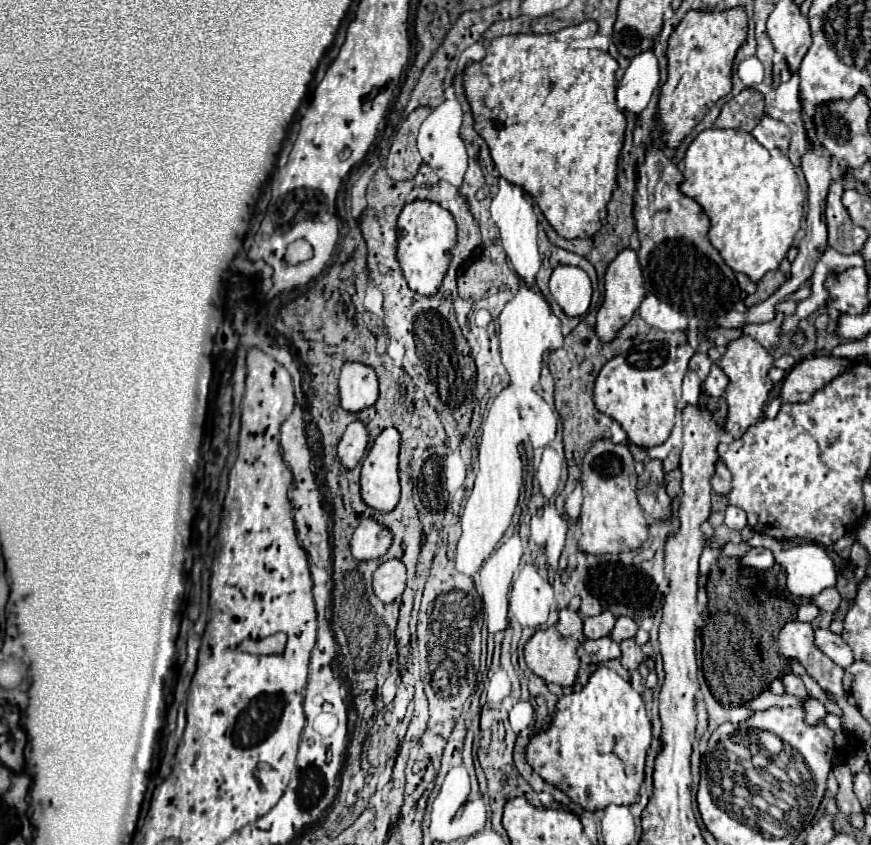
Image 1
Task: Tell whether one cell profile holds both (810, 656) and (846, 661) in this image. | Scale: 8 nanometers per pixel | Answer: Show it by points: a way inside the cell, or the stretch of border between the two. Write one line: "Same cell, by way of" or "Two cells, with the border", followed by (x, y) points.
Two cells, with the border (814, 630), (814, 645), (822, 653), (830, 657), (838, 667), (842, 667), (845, 670)

